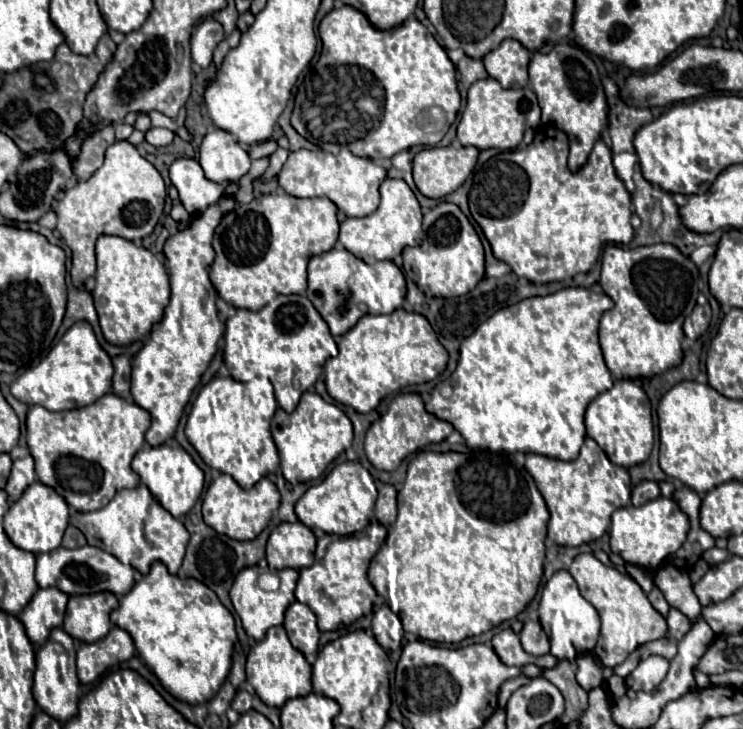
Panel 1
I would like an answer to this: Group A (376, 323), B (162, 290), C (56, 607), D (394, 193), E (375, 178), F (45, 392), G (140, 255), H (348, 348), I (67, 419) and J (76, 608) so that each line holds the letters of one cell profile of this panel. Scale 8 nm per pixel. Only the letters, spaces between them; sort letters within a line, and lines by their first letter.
A H
B G
C
D
E
F
I
J

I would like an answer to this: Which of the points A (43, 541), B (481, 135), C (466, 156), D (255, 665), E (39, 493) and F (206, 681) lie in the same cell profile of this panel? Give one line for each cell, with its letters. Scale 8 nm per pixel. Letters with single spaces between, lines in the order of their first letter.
A E
B
C
D
F

